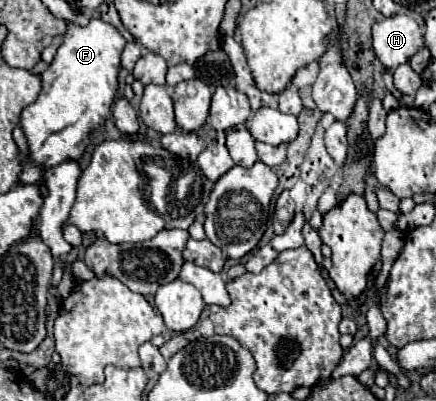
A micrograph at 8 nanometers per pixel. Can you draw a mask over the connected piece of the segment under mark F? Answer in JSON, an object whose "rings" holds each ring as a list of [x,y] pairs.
{"rings":[[[93,18],[85,28],[67,26],[65,42],[49,68],[41,74],[43,90],[39,98],[21,114],[21,128],[27,136],[31,156],[23,160],[19,182],[35,184],[45,168],[79,160],[91,142],[91,132],[99,130],[111,114],[111,104],[117,92],[119,56],[125,48],[125,38],[101,18]]]}

